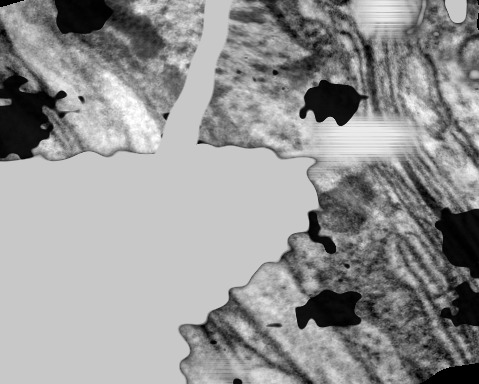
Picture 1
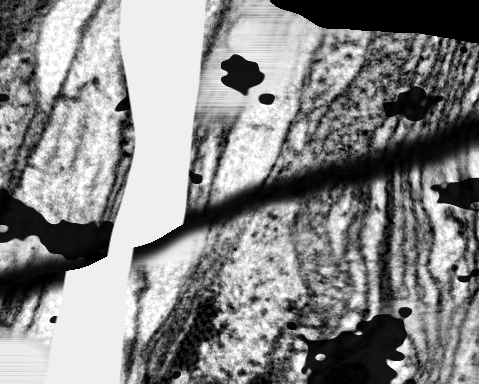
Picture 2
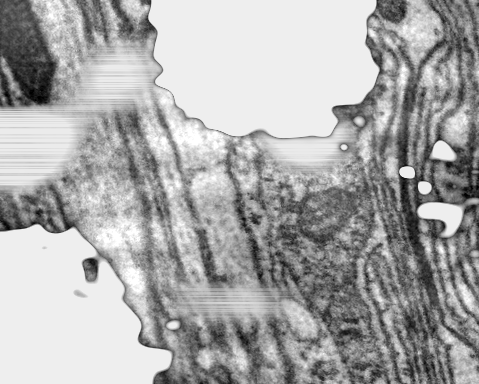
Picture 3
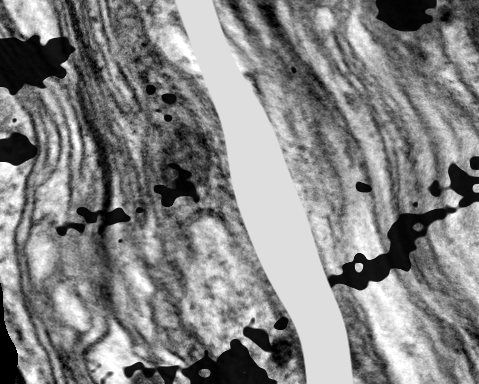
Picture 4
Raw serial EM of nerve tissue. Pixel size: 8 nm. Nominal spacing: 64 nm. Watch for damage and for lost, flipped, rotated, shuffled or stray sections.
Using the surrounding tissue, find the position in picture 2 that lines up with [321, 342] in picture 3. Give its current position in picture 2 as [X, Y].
[345, 69]

